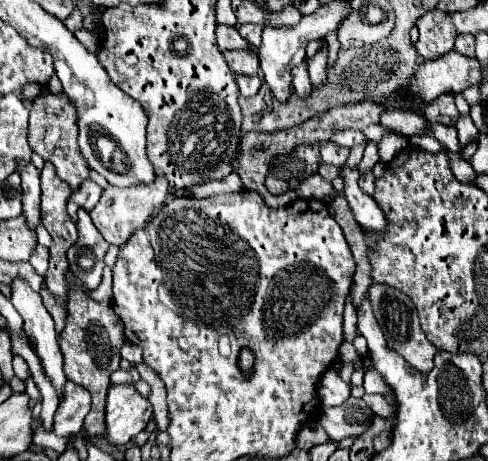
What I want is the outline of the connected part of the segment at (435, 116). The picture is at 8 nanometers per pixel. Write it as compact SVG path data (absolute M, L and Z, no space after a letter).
M442 94L442 96L438 96L434 102L430 102L424 108L424 116L430 122L440 122L440 124L454 126L456 120L460 118L460 112L458 112L458 108L454 104L454 94Z

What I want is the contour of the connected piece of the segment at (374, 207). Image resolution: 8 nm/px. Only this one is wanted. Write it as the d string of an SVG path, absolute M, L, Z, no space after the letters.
M342 168L340 170L340 176L344 178L344 196L348 200L348 206L350 210L354 212L354 218L358 220L358 224L364 228L364 230L374 230L374 232L384 232L388 222L386 222L386 214L382 214L380 206L374 202L372 196L364 194L360 188L358 188L358 170L348 170L348 168Z

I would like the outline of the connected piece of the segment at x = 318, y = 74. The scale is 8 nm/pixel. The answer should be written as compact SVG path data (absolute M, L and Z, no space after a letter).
M325 39L322 41L325 45L318 50L316 56L312 56L312 60L308 60L308 72L310 72L314 86L320 86L320 82L324 78L324 70L326 70L326 60L328 60L328 44Z

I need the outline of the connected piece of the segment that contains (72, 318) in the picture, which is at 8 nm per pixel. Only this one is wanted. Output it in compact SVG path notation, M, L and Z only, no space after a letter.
M70 284L68 302L66 302L66 326L58 336L58 342L64 354L64 372L68 380L82 384L92 394L92 410L84 420L84 430L90 436L104 434L106 432L106 424L104 424L106 392L110 388L110 374L118 370L120 348L124 344L122 320L114 314L112 306L94 302L92 298L86 296L86 292L78 284Z

